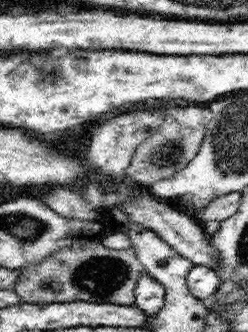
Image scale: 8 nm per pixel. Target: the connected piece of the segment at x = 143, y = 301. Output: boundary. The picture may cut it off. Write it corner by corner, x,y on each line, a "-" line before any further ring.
147,270
138,276
135,282
135,306
150,316
160,312
166,300
164,285
156,280

